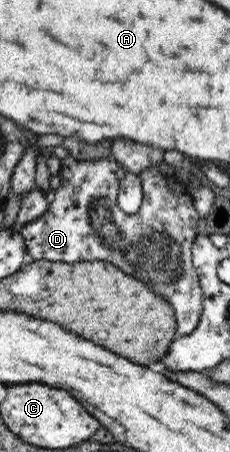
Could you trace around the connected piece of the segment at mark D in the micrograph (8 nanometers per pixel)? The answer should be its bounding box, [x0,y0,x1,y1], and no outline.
[19,154,203,337]

